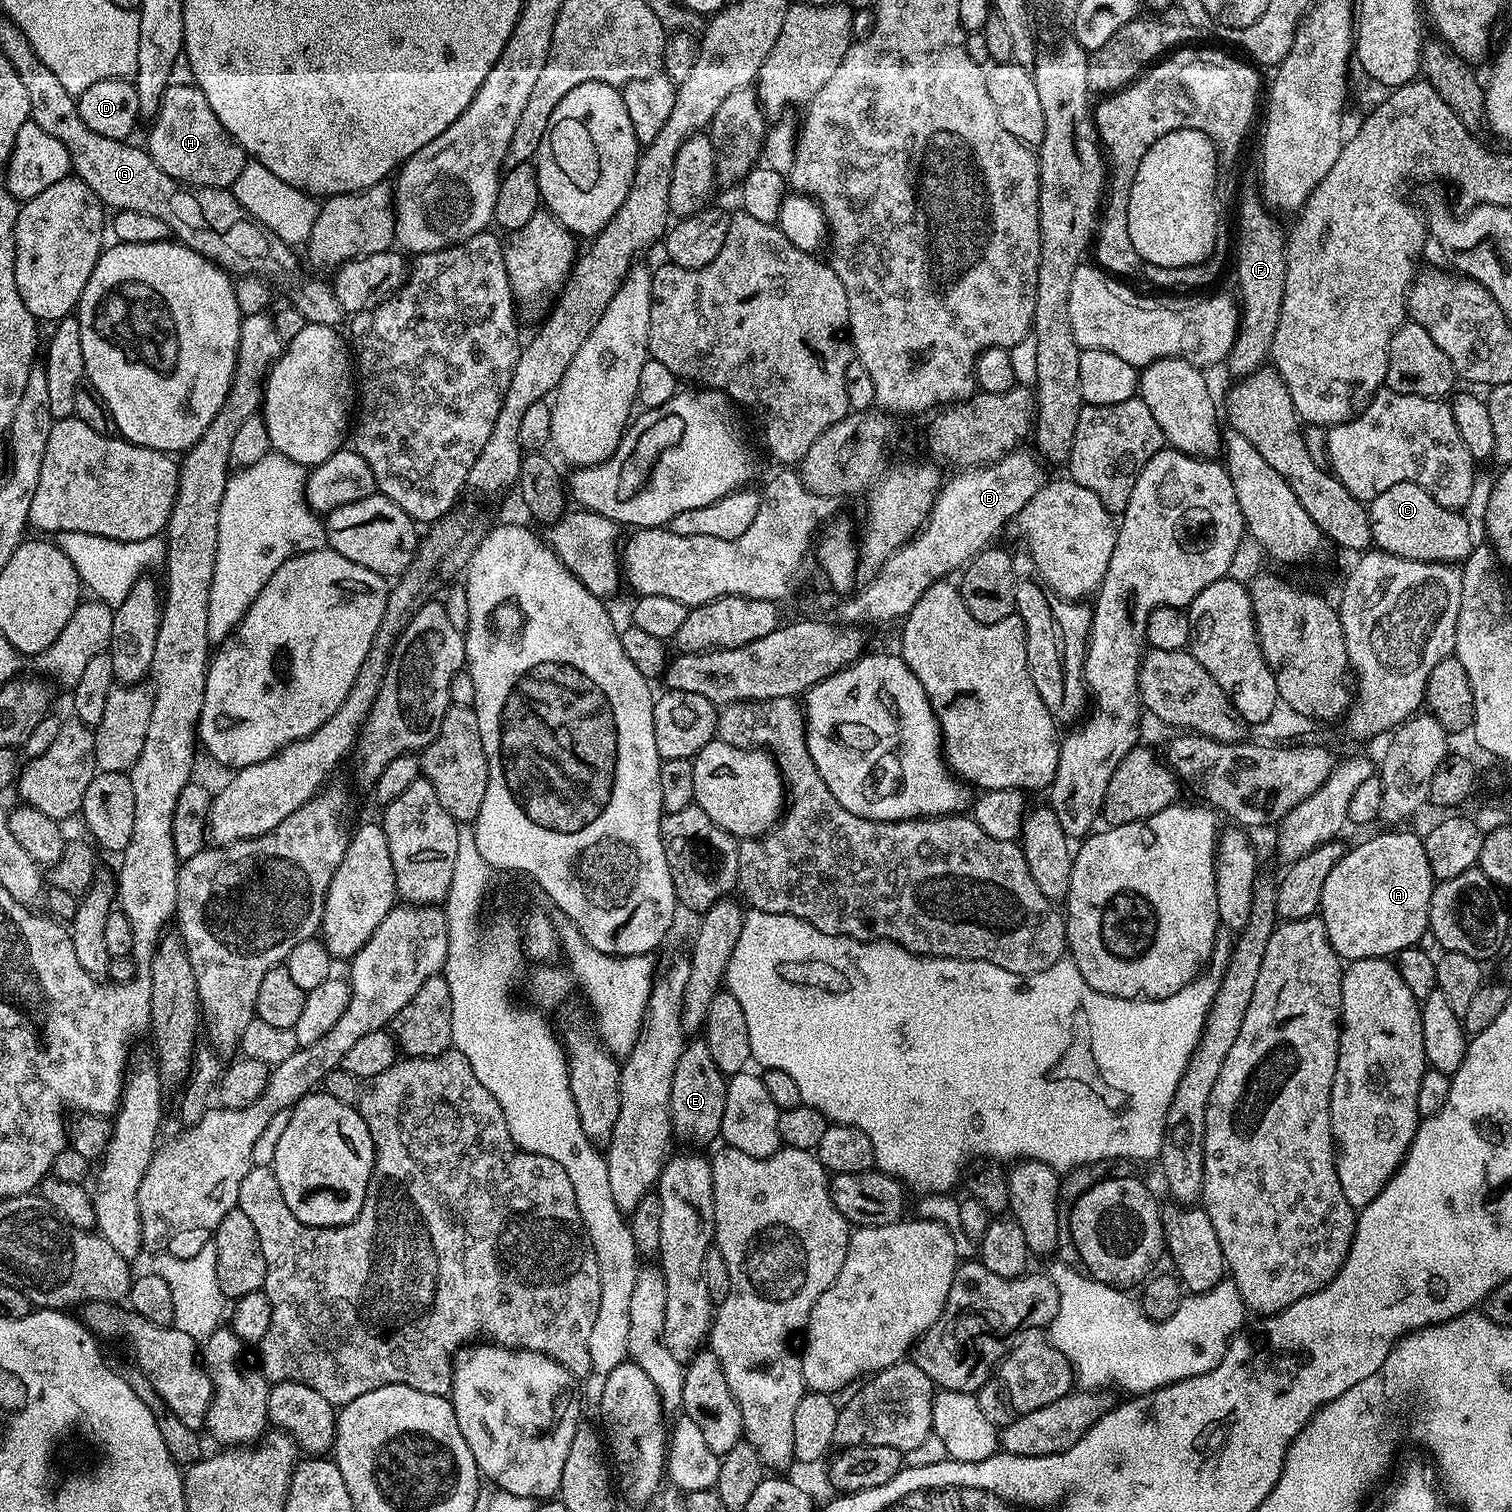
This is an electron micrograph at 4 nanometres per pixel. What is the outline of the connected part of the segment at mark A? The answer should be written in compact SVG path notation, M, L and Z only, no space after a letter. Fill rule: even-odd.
M1384 830L1381 836L1372 836L1357 848L1349 847L1342 859L1330 870L1326 886L1322 886L1319 917L1326 926L1330 944L1341 961L1351 962L1366 958L1392 958L1404 948L1417 947L1424 931L1428 930L1428 911L1434 887L1430 862L1426 862L1424 841L1412 832Z

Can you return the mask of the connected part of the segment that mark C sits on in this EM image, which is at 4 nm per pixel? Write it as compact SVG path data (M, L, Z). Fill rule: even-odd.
M1398 482L1398 486L1382 490L1382 494L1367 505L1367 510L1372 542L1381 552L1431 564L1456 566L1469 556L1474 547L1472 528L1464 517L1465 513L1434 502L1431 494L1417 484Z

